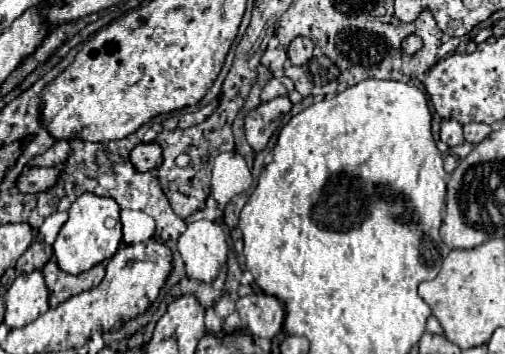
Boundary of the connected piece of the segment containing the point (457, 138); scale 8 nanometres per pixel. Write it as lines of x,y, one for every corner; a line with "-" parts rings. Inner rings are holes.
442,121
442,129
440,129
440,139
448,145
448,147
456,147
464,143
464,135
462,135
462,125
458,121

